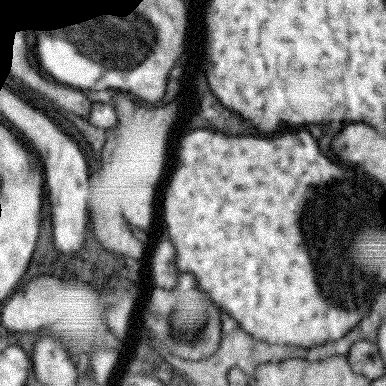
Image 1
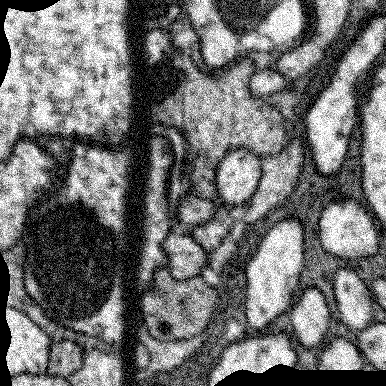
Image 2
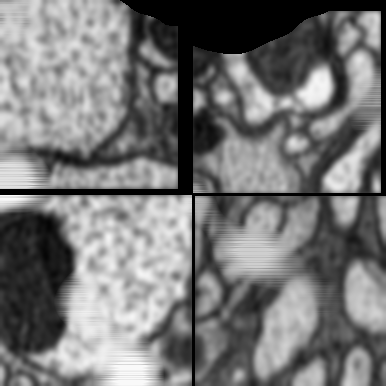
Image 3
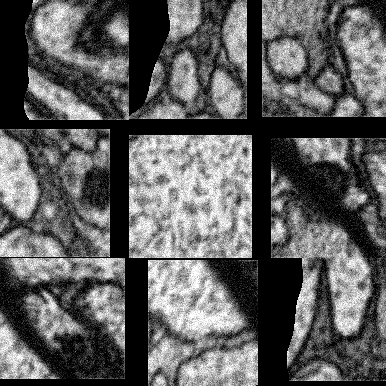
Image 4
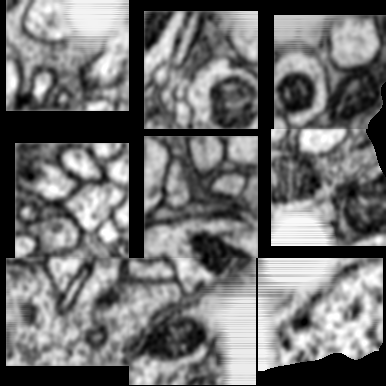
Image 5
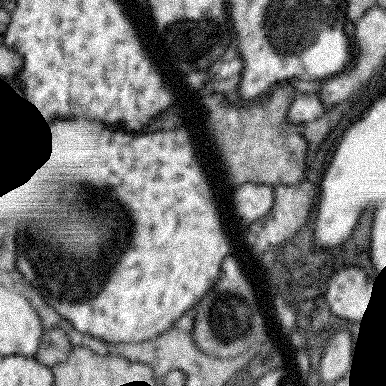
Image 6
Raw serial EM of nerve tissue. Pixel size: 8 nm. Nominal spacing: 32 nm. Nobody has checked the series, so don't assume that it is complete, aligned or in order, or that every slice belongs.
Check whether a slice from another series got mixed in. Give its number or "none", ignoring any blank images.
5

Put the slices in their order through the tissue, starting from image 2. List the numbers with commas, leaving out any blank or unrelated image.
2, 3, 4, 1, 6

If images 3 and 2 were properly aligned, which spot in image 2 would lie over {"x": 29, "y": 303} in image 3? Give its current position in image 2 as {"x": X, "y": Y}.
{"x": 74, "y": 280}

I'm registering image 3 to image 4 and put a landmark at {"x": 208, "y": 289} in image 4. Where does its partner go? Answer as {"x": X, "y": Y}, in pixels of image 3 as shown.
{"x": 104, "y": 326}

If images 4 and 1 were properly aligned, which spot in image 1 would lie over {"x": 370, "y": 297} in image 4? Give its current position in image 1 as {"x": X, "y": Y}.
{"x": 86, "y": 197}

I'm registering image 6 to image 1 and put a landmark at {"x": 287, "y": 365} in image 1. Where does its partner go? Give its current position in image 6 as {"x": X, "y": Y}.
{"x": 123, "y": 363}

